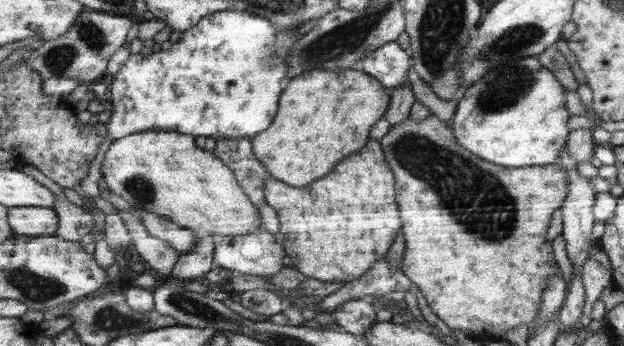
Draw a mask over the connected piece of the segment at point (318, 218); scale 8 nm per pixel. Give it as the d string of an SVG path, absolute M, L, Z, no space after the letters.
M370 139L369 146L359 154L351 154L333 168L333 174L301 187L289 186L273 175L265 179L267 202L279 213L282 225L278 239L289 256L291 264L306 277L323 282L349 282L360 279L373 269L373 265L383 255L387 255L393 242L397 240L403 222L399 216L399 204L395 200L395 182L392 168L385 162L381 139Z

